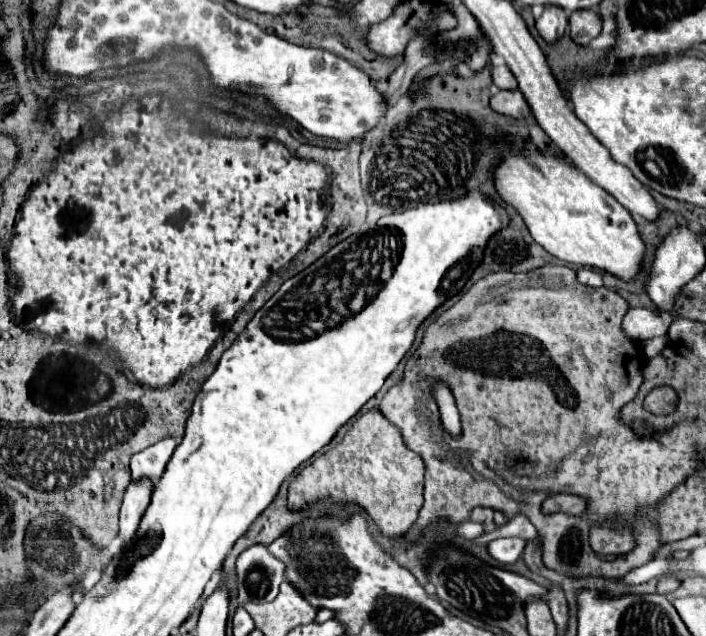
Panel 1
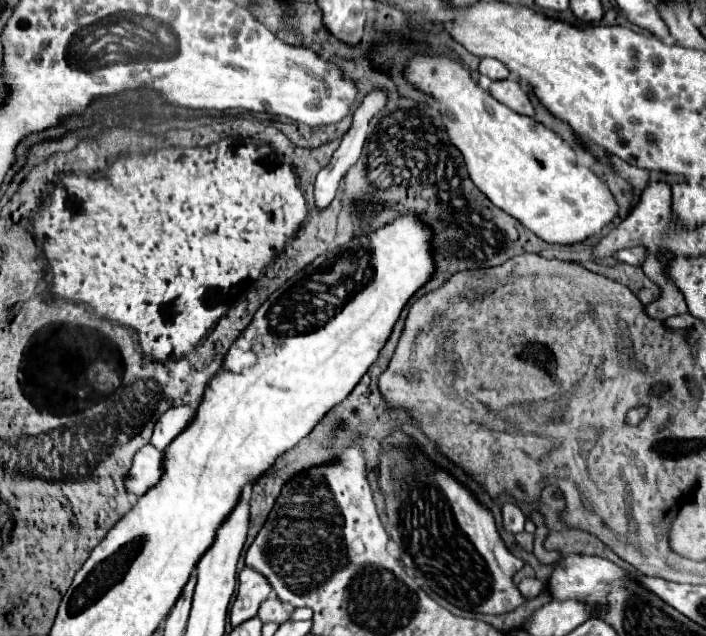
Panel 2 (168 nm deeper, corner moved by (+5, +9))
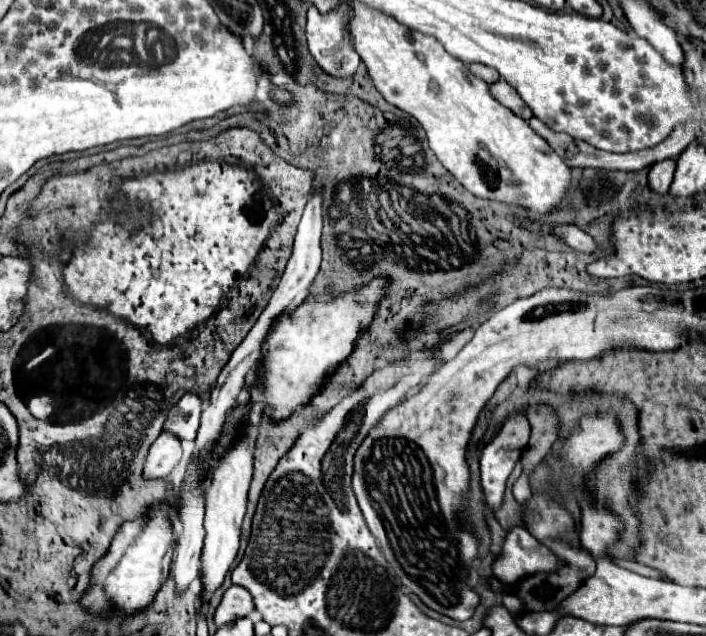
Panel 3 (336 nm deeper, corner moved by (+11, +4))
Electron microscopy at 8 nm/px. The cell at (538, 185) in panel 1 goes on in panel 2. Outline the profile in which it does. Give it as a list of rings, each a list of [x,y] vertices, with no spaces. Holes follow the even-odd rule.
[[[414,54],[404,78],[438,102],[450,144],[462,154],[474,186],[536,236],[554,244],[576,244],[612,222],[618,210],[614,196],[588,166],[578,162],[574,148],[534,118],[500,104],[472,80],[466,66],[442,54]]]

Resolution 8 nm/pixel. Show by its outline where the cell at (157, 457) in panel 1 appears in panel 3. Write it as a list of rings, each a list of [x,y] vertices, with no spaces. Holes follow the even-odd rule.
[[[186,393],[168,413],[162,431],[174,435],[178,441],[196,439],[200,427],[200,397]]]

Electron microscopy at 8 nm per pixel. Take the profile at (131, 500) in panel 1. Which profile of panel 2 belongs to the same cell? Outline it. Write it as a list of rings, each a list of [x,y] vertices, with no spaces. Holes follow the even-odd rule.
[[[144,446],[136,456],[126,478],[126,488],[134,496],[142,496],[150,486],[154,486],[162,476],[164,452],[154,450],[154,446]]]

